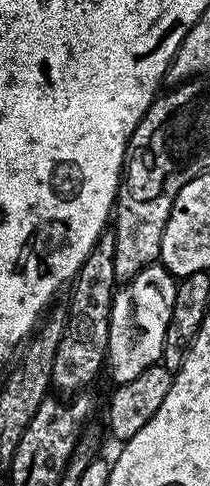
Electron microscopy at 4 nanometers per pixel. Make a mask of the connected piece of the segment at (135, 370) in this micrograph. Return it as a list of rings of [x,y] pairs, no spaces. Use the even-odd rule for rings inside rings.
[[[153,264],[113,293],[106,359],[106,374],[113,378],[113,383],[135,380],[141,372],[146,372],[146,368],[160,362],[162,348],[166,344],[170,312],[174,312],[176,284],[177,279],[165,266]]]

